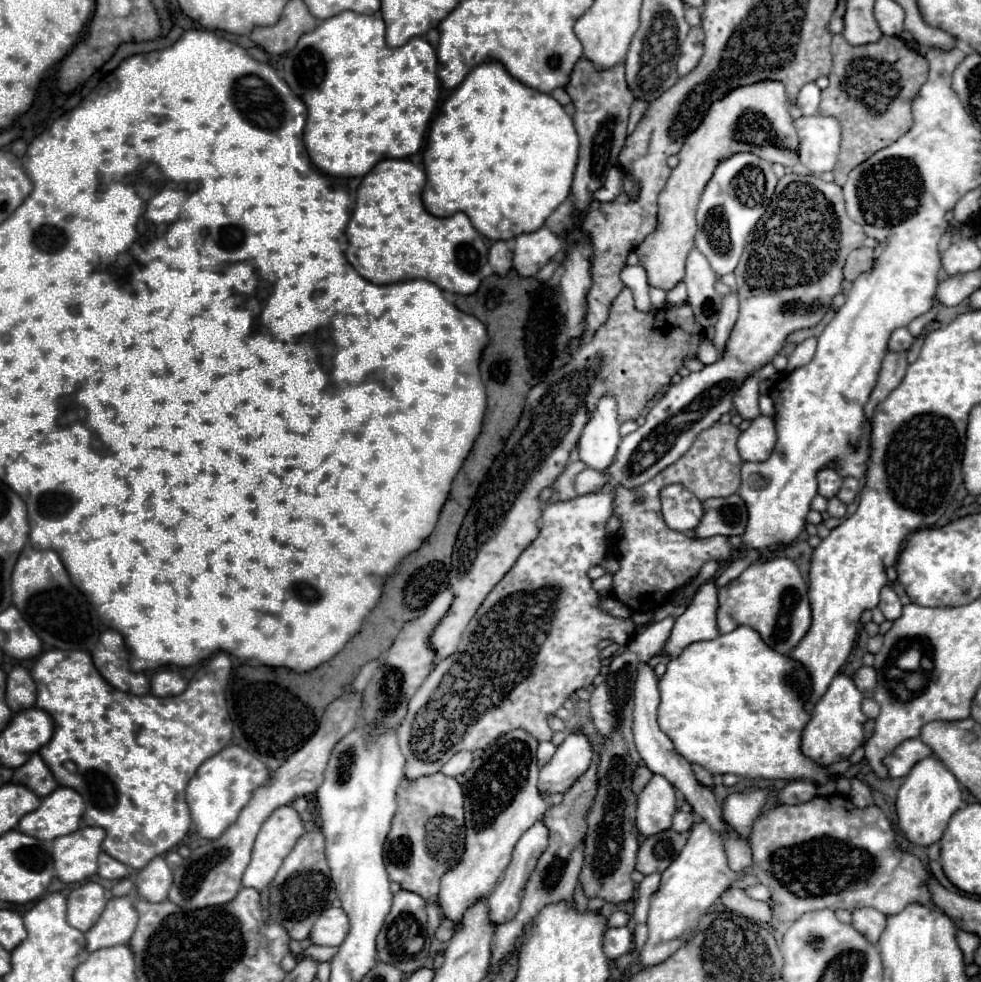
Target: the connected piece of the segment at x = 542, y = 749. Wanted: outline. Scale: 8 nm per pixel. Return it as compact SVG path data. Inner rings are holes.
M547 741L547 743L539 743L539 751L537 751L539 767L547 765L547 763L549 763L549 759L553 757L553 753L555 753L555 751L557 751L557 747L555 747L551 741Z

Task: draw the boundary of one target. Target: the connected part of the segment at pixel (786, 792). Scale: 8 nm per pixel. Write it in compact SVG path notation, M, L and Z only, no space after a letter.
M809 779L791 781L777 793L777 801L783 805L797 805L797 803L805 803L813 799L815 795L817 795L817 785L813 781Z

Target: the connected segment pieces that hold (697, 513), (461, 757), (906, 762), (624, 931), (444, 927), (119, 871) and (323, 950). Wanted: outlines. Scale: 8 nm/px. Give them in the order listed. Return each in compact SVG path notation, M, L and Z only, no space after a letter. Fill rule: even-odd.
M669 485L661 491L661 505L663 505L663 519L665 523L679 531L693 531L703 517L703 505L691 491L681 485Z
M459 751L455 753L445 765L443 765L443 773L445 775L451 775L451 777L457 777L461 773L465 773L473 763L473 751Z
M909 739L909 741L903 741L885 759L885 765L889 767L891 777L905 777L919 759L927 759L927 757L933 757L931 747L925 745L921 739Z
M627 927L607 929L603 937L603 951L607 959L617 959L619 955L629 953L633 947L633 933Z
M441 917L441 925L439 925L439 929L435 931L435 937L437 937L439 941L449 941L451 935L453 935L453 925L451 925L451 921L445 919L445 917Z
M101 853L99 855L99 875L103 877L103 879L113 879L113 881L117 881L117 879L123 879L123 877L127 877L127 867L123 865L123 863L119 863L117 859L111 859L107 853Z
M311 945L307 947L301 957L309 957L309 959L315 959L315 961L331 961L333 955L335 955L337 947L319 947L319 945Z

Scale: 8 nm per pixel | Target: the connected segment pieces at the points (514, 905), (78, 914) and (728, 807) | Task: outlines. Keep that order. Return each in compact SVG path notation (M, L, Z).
M543 819L535 821L519 839L519 843L515 845L515 851L513 851L513 859L503 875L503 879L499 881L499 885L495 887L495 891L489 895L489 915L491 915L491 921L493 923L505 923L505 921L511 921L515 917L515 913L519 911L519 903L521 903L521 895L523 895L523 887L531 875L531 871L535 869L535 863L539 859L539 855L547 849L547 841L549 841L549 829L545 825Z
M83 883L67 897L67 923L85 933L99 919L105 903L105 891L99 883Z
M751 789L743 793L733 793L723 803L723 819L743 837L749 837L751 825L755 823L763 803L765 803L767 791Z

